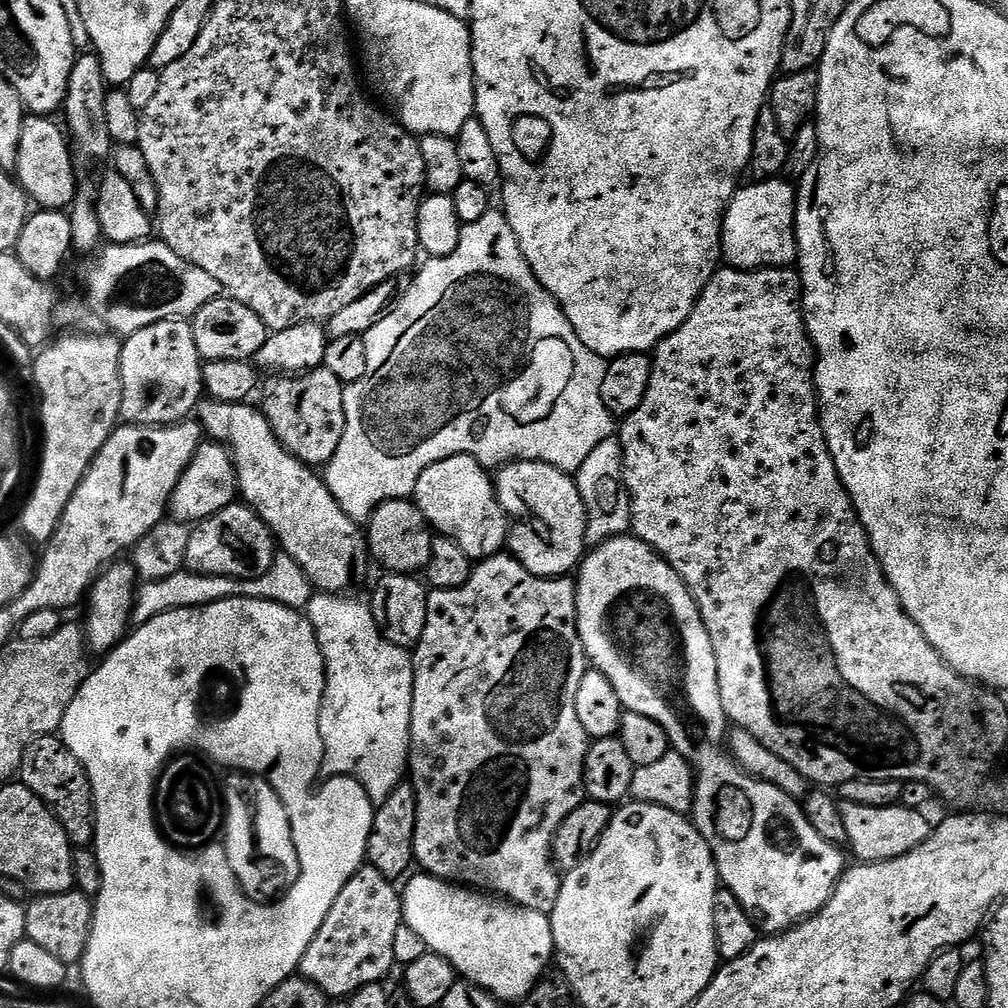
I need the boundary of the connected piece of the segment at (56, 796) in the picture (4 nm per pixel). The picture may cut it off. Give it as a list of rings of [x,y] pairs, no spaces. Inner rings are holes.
[[[55,735],[39,736],[24,752],[19,783],[27,786],[36,797],[56,815],[56,821],[66,830],[69,840],[76,846],[88,846],[96,838],[96,805],[92,787],[83,766]]]

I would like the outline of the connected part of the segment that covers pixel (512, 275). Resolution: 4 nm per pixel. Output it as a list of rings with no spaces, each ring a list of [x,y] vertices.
[[[489,210],[482,214],[482,218],[478,218],[478,222],[463,225],[458,250],[454,250],[454,254],[428,258],[423,262],[424,265],[419,265],[420,273],[413,278],[412,285],[405,292],[403,289],[392,311],[386,313],[369,332],[364,333],[366,374],[344,389],[346,430],[342,434],[342,442],[338,442],[334,458],[326,465],[323,477],[338,506],[342,506],[348,517],[357,522],[371,520],[372,513],[382,502],[409,499],[415,493],[422,470],[451,456],[473,456],[489,470],[499,469],[518,460],[537,460],[574,474],[582,466],[582,462],[590,458],[594,446],[609,439],[614,432],[613,414],[606,410],[602,402],[602,378],[606,378],[608,369],[605,357],[594,354],[580,341],[574,326],[570,326],[566,314],[560,309],[560,303],[536,281],[536,275],[526,262],[522,246],[503,211]]]

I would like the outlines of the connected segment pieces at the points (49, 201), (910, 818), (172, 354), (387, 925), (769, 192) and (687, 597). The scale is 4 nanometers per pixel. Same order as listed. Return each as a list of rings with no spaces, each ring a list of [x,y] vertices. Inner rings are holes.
[[[25,115],[14,175],[33,205],[44,210],[68,210],[72,207],[72,199],[76,197],[78,175],[76,176],[76,168],[72,165],[74,152],[70,147],[69,137],[65,129],[54,121],[55,119],[46,116]]]
[[[858,802],[840,804],[842,822],[846,826],[847,847],[865,864],[877,864],[883,860],[893,860],[926,842],[933,825],[923,815],[923,811],[905,808],[903,804],[882,806],[858,806]]]
[[[163,320],[127,337],[120,350],[120,377],[120,420],[125,425],[163,428],[189,419],[205,395],[204,364],[198,346],[194,346],[191,323],[188,320]]]
[[[362,866],[342,886],[342,894],[330,906],[326,922],[314,934],[314,942],[306,950],[298,972],[314,982],[330,998],[351,998],[362,986],[379,984],[394,968],[394,937],[404,923],[404,901],[393,881],[371,866]]]
[[[784,178],[746,184],[737,187],[732,201],[724,211],[724,225],[720,227],[719,246],[723,263],[737,270],[787,268],[795,265],[798,260],[796,254],[797,189]]]
[[[625,534],[622,536],[613,536],[611,540],[597,545],[592,551],[585,555],[584,559],[578,565],[578,575],[576,582],[576,625],[580,641],[584,647],[584,653],[588,655],[589,665],[595,671],[606,674],[610,678],[610,686],[618,694],[621,705],[629,712],[646,714],[646,718],[654,718],[658,726],[662,726],[668,735],[669,745],[688,761],[691,765],[695,779],[695,796],[690,811],[691,819],[696,828],[702,834],[702,838],[710,846],[712,857],[716,863],[716,875],[720,877],[721,885],[727,891],[738,898],[738,902],[746,910],[746,914],[757,929],[764,934],[779,934],[787,932],[788,929],[796,927],[802,920],[807,920],[809,916],[820,912],[836,888],[836,883],[840,881],[841,876],[846,871],[844,856],[837,845],[826,842],[826,838],[818,835],[818,830],[810,826],[806,818],[803,807],[795,799],[792,799],[779,789],[778,786],[768,784],[764,780],[756,779],[750,773],[745,772],[735,760],[732,759],[729,749],[726,747],[726,737],[730,732],[730,721],[728,715],[724,713],[722,706],[722,694],[718,690],[718,662],[714,658],[714,646],[710,642],[710,634],[702,622],[702,614],[682,578],[673,570],[667,562],[657,554],[646,542],[639,540],[635,534]]]

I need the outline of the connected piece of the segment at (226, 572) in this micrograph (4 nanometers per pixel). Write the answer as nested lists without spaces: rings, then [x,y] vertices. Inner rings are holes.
[[[233,502],[218,514],[200,521],[191,529],[184,568],[198,576],[225,576],[231,580],[257,580],[265,576],[278,555],[276,536],[255,510]]]

